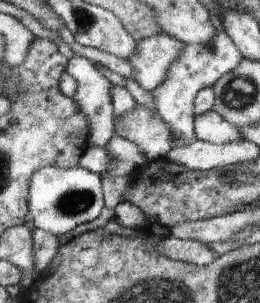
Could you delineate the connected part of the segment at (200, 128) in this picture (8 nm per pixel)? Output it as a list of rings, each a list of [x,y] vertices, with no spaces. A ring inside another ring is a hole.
[[[208,111],[194,116],[194,132],[201,141],[214,144],[226,144],[226,142],[240,142],[244,140],[237,126],[230,124],[217,112]]]

